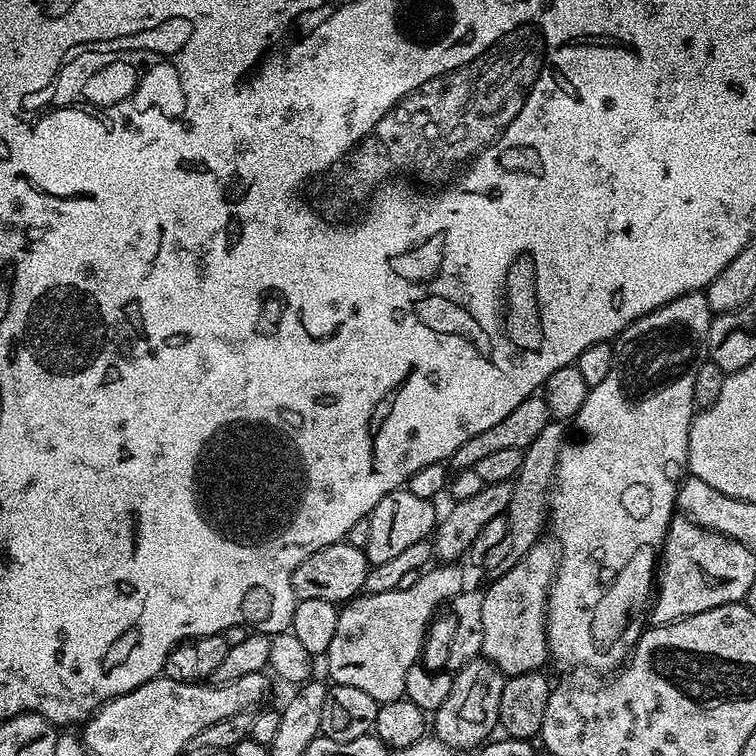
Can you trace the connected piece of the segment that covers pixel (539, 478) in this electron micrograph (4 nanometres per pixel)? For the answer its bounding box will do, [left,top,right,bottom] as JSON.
[498,422,566,572]

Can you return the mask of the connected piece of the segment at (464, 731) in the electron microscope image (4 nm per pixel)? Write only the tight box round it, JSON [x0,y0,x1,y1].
[430,658,506,750]

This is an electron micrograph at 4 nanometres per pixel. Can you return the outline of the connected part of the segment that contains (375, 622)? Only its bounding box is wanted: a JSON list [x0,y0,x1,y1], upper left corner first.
[326,562,465,705]

